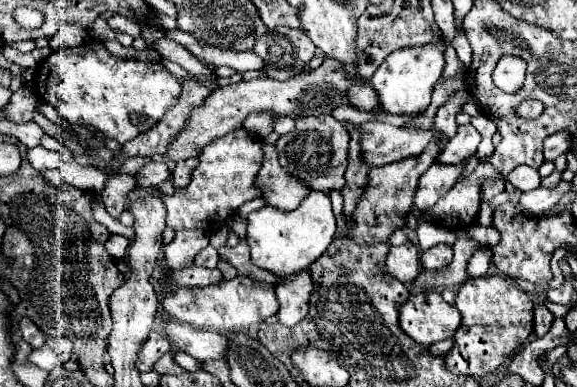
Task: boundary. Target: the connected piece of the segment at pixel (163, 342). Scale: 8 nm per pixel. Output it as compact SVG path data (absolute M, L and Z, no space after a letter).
M151 331L147 343L143 345L139 359L137 359L137 369L139 371L153 371L153 365L171 351L171 341L165 333L159 331Z

